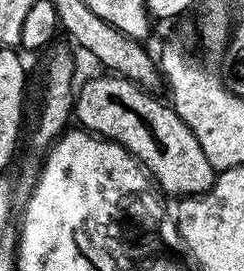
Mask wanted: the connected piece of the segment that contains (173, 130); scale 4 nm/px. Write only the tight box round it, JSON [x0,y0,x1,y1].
[73,72,216,196]

